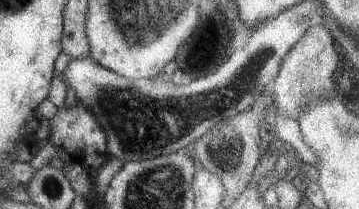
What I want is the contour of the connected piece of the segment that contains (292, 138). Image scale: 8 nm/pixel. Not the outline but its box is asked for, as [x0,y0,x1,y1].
[274,108,317,166]

